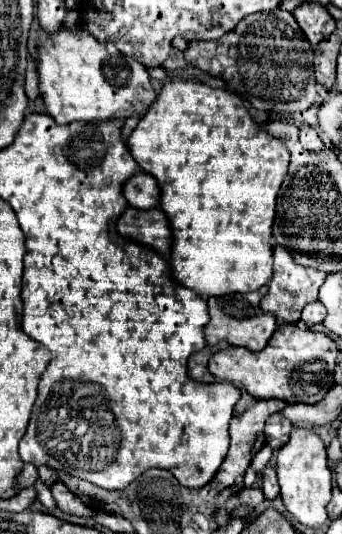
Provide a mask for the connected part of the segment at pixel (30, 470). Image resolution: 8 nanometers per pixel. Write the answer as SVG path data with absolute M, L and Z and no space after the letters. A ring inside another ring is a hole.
M28 463L28 465L24 465L24 469L22 469L22 473L18 473L18 483L16 483L16 487L18 487L18 491L22 491L22 489L26 489L26 487L32 487L34 485L34 481L38 479L38 473L36 473L36 469L34 469L34 465L32 463Z

